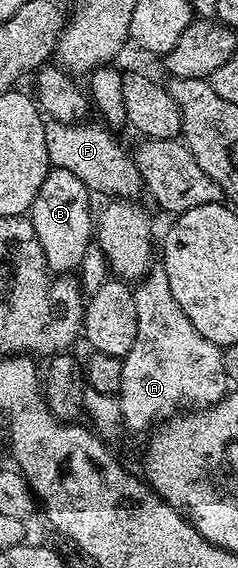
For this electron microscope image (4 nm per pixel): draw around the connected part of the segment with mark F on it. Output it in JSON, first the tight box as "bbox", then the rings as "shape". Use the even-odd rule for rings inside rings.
{"bbox":[45,120,142,199],"shape":[[[48,120],[45,127],[45,143],[46,152],[49,153],[52,166],[63,169],[68,169],[71,173],[81,178],[81,181],[86,184],[88,190],[98,194],[111,194],[115,199],[133,199],[138,191],[142,190],[142,179],[140,171],[136,167],[136,163],[132,154],[123,149],[122,145],[113,137],[112,132],[106,128],[101,128],[91,125],[89,121],[76,121],[73,123],[57,122]]]}

